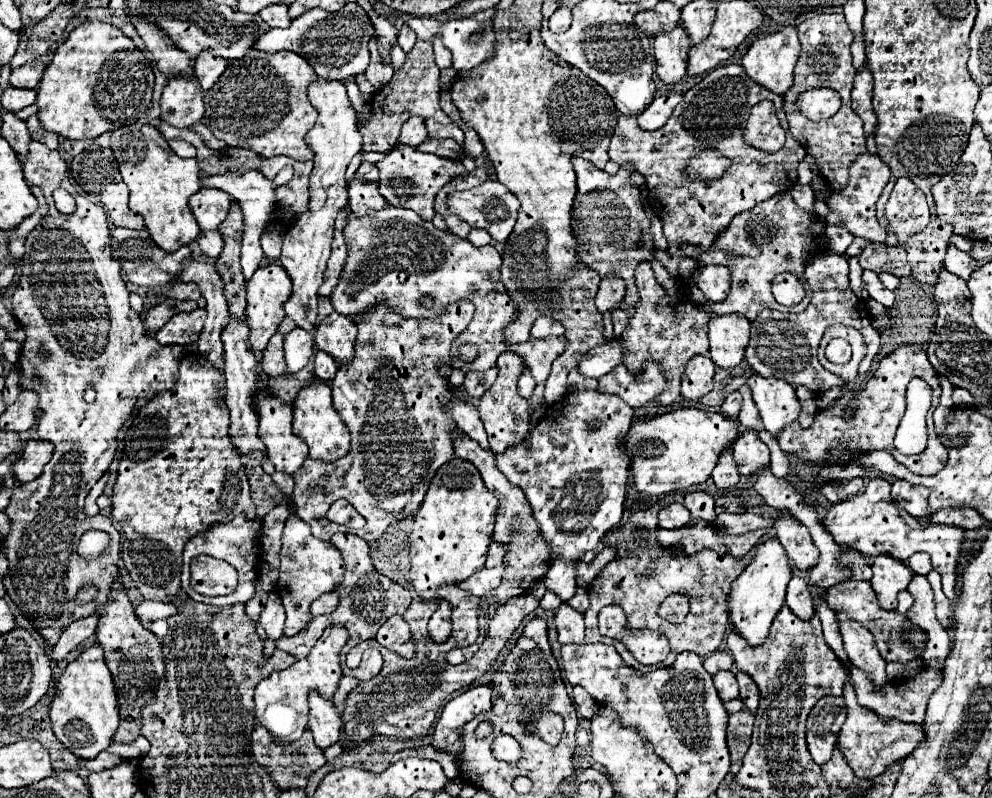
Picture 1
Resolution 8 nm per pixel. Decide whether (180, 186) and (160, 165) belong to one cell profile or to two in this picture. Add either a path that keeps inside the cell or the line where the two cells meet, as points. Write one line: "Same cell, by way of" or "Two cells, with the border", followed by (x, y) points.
Same cell, by way of (187, 182)

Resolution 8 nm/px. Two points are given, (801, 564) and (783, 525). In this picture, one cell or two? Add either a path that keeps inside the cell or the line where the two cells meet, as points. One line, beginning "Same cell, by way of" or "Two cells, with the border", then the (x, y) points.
Same cell, by way of (800, 559)

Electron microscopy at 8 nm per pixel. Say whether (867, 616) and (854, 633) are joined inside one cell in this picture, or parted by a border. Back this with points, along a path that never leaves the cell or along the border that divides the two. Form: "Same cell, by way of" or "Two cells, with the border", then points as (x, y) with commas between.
Two cells, with the border (838, 614), (846, 613), (856, 622), (862, 624), (864, 628), (867, 628), (874, 635), (876, 646), (887, 663)

